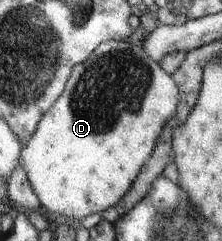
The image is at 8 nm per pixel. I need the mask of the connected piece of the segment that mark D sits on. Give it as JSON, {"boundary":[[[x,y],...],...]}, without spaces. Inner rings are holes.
{"boundary":[[[121,40],[100,43],[85,62],[75,66],[71,83],[66,82],[58,101],[45,113],[33,137],[23,146],[19,162],[42,209],[65,215],[78,225],[87,215],[114,206],[134,185],[167,121],[177,114],[178,99],[178,87],[172,75],[145,53],[141,43]]]}

